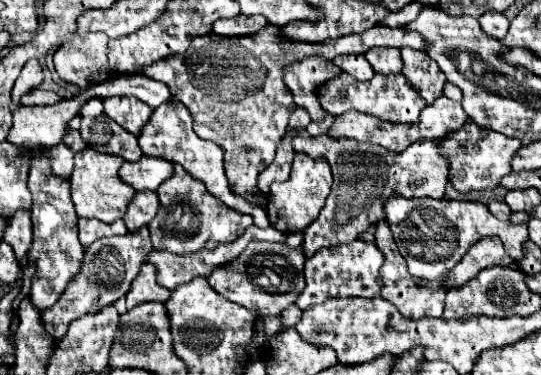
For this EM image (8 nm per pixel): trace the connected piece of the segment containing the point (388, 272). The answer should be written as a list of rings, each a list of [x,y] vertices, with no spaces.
[[[384,220],[384,224],[378,224],[378,230],[376,230],[376,246],[384,254],[384,258],[386,258],[380,269],[381,278],[384,278],[384,288],[381,290],[381,295],[384,296],[384,300],[392,302],[406,318],[418,320],[418,318],[425,316],[442,317],[446,295],[446,290],[444,290],[444,276],[430,281],[411,275],[408,271],[406,261],[400,256],[400,252],[398,252],[398,246],[396,246],[396,242],[392,238],[392,232],[390,232],[386,220]]]

